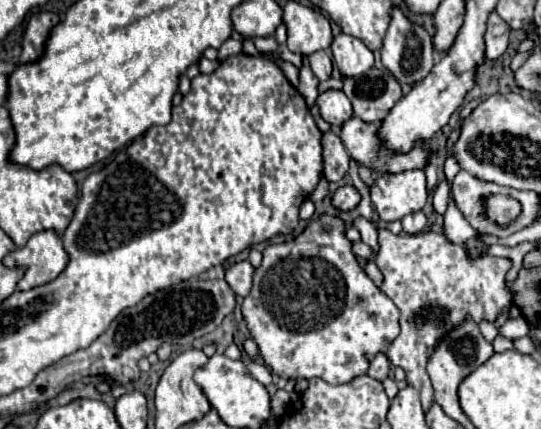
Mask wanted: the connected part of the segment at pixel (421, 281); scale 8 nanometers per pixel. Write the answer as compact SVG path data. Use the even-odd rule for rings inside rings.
M382 228L382 230L378 230L378 244L380 244L380 250L378 250L376 266L384 274L382 292L400 310L400 334L392 342L386 356L390 358L390 362L394 366L400 366L406 372L406 382L420 392L422 408L424 408L424 412L428 412L432 406L432 384L426 374L426 358L428 358L430 350L434 348L436 342L440 342L440 338L446 332L450 332L454 326L462 324L468 314L476 322L480 322L484 318L494 322L498 318L498 314L502 312L502 308L510 306L512 296L504 290L504 278L506 278L506 272L510 270L510 260L496 258L496 256L484 256L484 258L478 258L472 262L472 260L468 260L464 246L456 246L456 244L448 242L444 234L436 234L436 232L420 232L416 236L414 234L410 236L404 232L392 234L390 230Z

